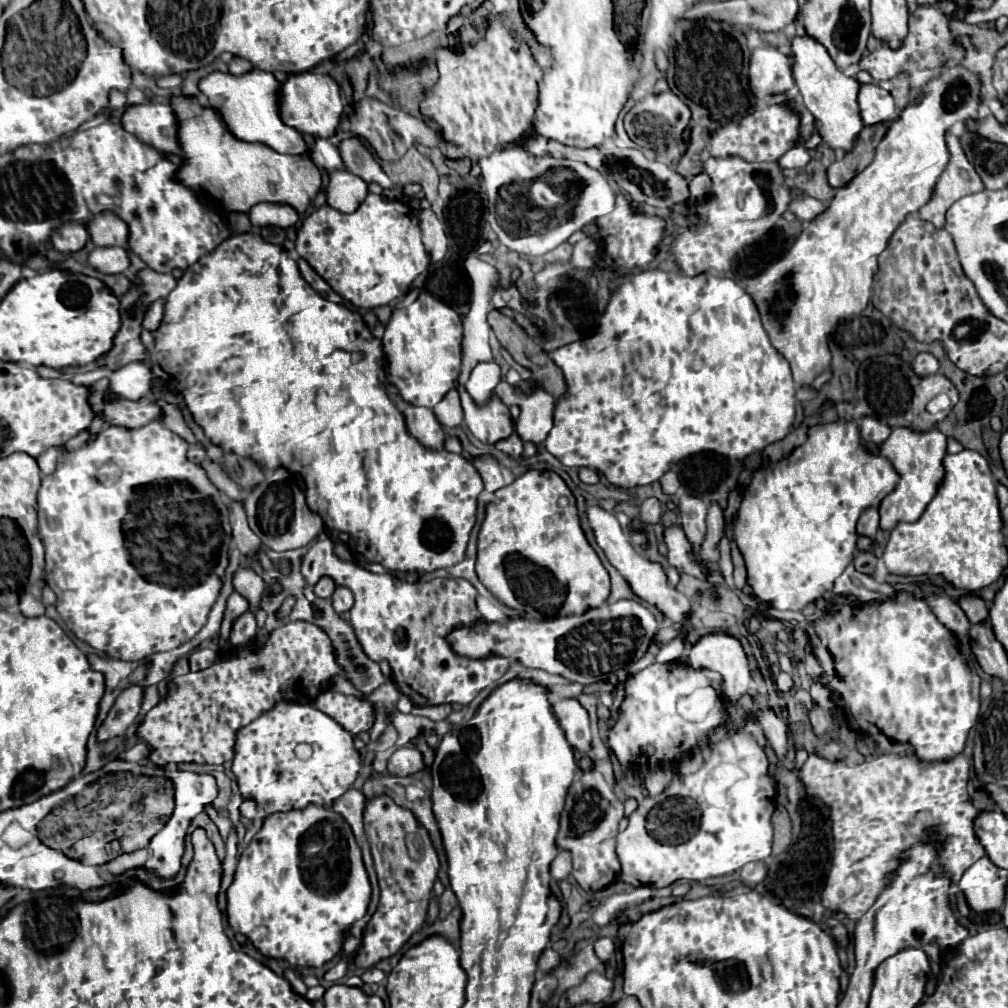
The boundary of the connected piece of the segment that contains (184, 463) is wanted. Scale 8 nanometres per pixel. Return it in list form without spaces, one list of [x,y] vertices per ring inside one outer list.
[[[149,422],[141,428],[125,428],[125,426],[105,426],[95,438],[83,444],[77,450],[69,450],[61,454],[57,460],[57,470],[49,476],[41,478],[41,488],[37,494],[37,512],[39,512],[39,538],[45,546],[45,574],[47,586],[57,596],[57,612],[69,626],[69,630],[83,642],[91,644],[95,650],[105,652],[117,660],[143,660],[155,652],[165,652],[181,646],[191,640],[207,622],[209,610],[213,608],[223,580],[225,568],[229,564],[229,542],[231,542],[231,524],[229,524],[229,508],[225,506],[221,492],[211,484],[205,470],[199,464],[187,460],[189,444],[173,434],[161,422]]]

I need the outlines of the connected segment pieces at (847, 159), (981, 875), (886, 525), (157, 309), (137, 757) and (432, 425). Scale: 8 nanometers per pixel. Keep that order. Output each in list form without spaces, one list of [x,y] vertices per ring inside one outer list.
[[[877,124],[877,128],[865,126],[861,136],[857,138],[857,148],[853,152],[845,152],[841,160],[835,160],[827,170],[827,180],[831,188],[845,188],[859,172],[863,172],[875,154],[875,146],[881,142],[887,124]]]
[[[989,856],[979,858],[959,880],[959,890],[965,894],[967,904],[977,912],[999,910],[1005,900],[1007,870],[997,868]]]
[[[895,428],[881,446],[881,454],[887,456],[895,470],[901,476],[899,486],[881,502],[881,528],[893,530],[899,522],[917,522],[921,514],[925,512],[927,504],[935,496],[939,484],[945,478],[943,458],[947,456],[947,436],[941,430],[929,430],[929,432],[915,432],[911,428]]]
[[[155,300],[149,308],[147,308],[147,314],[145,314],[145,320],[143,320],[143,326],[151,332],[155,332],[163,320],[163,310],[165,310],[165,300]]]
[[[139,742],[118,755],[118,758],[128,762],[139,762],[149,756],[149,747],[144,742]]]
[[[409,406],[405,412],[405,422],[407,422],[407,430],[411,436],[415,436],[423,446],[431,448],[431,450],[443,450],[445,448],[445,432],[441,428],[441,424],[437,422],[435,414],[431,408],[423,408],[423,406]]]

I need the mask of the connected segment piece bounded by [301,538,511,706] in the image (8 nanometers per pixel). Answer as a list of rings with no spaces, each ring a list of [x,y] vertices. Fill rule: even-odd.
[[[329,538],[309,546],[301,562],[301,574],[307,582],[305,586],[315,586],[319,578],[331,576],[337,586],[345,586],[353,592],[355,604],[349,614],[363,652],[375,662],[389,662],[395,684],[415,706],[467,706],[509,668],[511,660],[497,654],[479,660],[459,656],[447,640],[453,630],[471,628],[485,620],[477,610],[477,590],[467,580],[435,578],[431,582],[409,584],[391,574],[373,574],[357,564],[339,560],[333,554],[333,542]]]

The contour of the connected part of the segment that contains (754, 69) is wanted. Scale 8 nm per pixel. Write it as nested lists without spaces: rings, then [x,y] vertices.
[[[771,46],[755,48],[749,64],[749,84],[755,96],[783,94],[793,88],[793,62]]]

